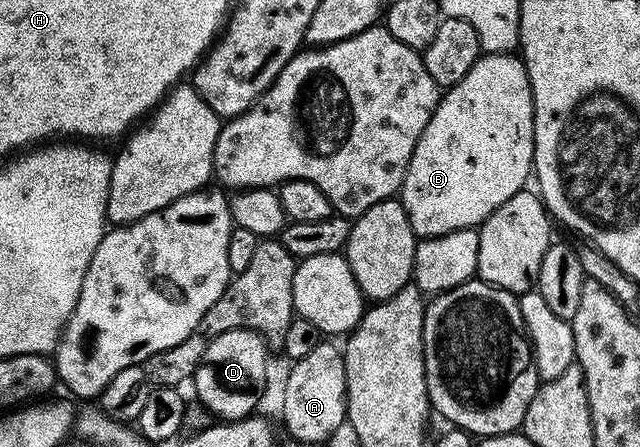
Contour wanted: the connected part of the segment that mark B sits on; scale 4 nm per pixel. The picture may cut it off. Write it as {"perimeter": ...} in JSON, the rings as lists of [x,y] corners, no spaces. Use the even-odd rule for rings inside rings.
{"perimeter":[[[484,53],[476,60],[474,67],[470,67],[470,71],[466,71],[466,79],[462,79],[462,83],[458,83],[453,89],[447,90],[441,96],[440,106],[434,111],[430,123],[426,123],[426,131],[422,131],[422,135],[410,155],[410,163],[404,176],[404,183],[400,186],[398,197],[404,203],[404,209],[408,212],[410,219],[410,227],[416,232],[417,238],[437,237],[459,229],[476,229],[498,206],[506,203],[506,199],[510,199],[510,195],[525,188],[529,184],[530,174],[534,169],[532,164],[532,156],[534,155],[533,131],[532,88],[523,60],[512,53]]]}

